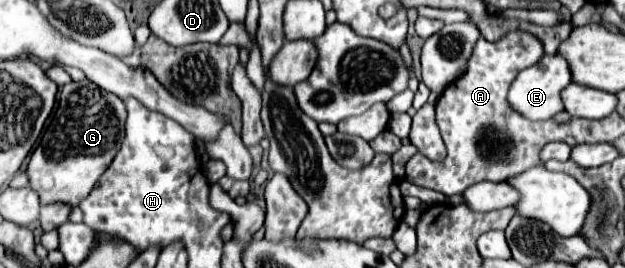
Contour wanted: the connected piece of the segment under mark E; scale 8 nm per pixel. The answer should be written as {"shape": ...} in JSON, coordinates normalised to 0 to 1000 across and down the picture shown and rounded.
{"shape":[[[869,209],[862,224],[862,239],[834,261],[834,276],[824,291],[824,306],[818,313],[814,336],[814,381],[818,403],[830,425],[837,425],[843,448],[878,448],[885,440],[894,410],[901,410],[901,381],[898,381],[898,336],[914,313],[914,261],[907,246],[907,231],[898,209]]]}

